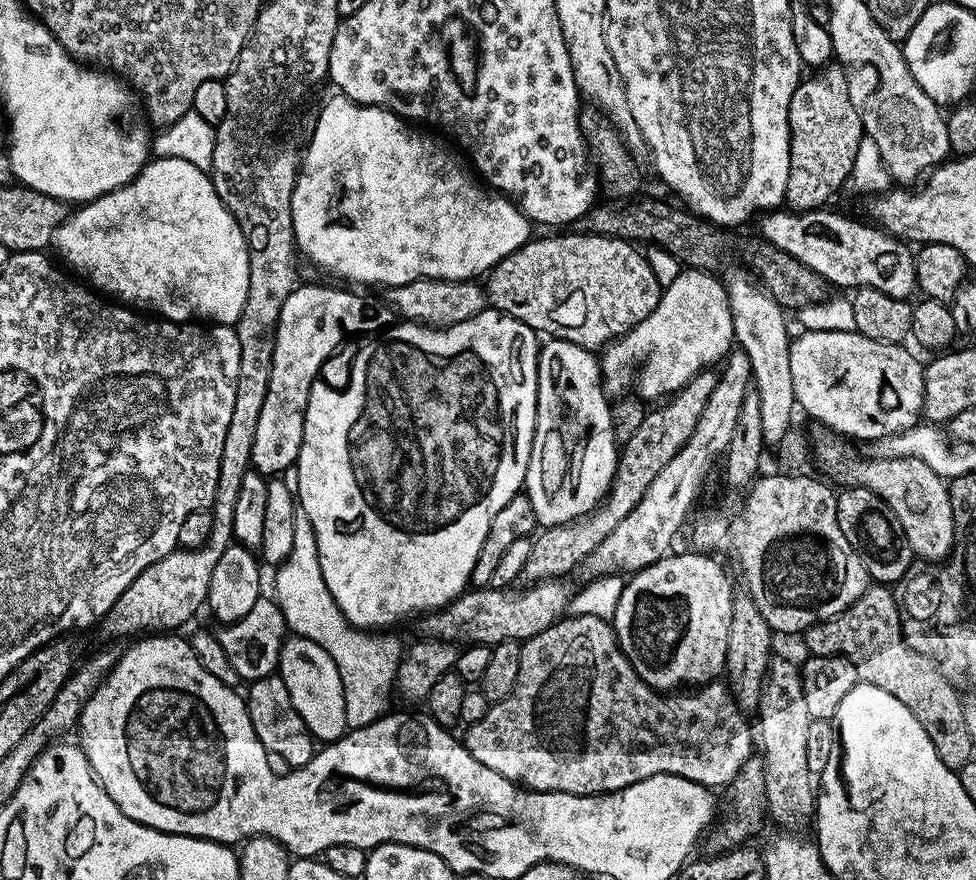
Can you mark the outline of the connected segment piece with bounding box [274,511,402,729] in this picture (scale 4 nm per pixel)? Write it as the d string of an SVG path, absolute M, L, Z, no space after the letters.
M297 511L294 518L294 546L290 546L290 554L275 569L276 593L274 599L279 604L284 623L297 636L304 636L310 642L318 642L330 658L334 658L334 666L338 666L338 674L342 678L342 690L346 698L346 722L348 728L361 728L372 724L385 711L388 704L388 691L392 692L396 683L396 671L402 657L402 647L392 634L369 634L363 628L355 628L338 610L330 590L326 590L326 578L322 578L322 566L318 566L318 542L312 529L308 515Z

